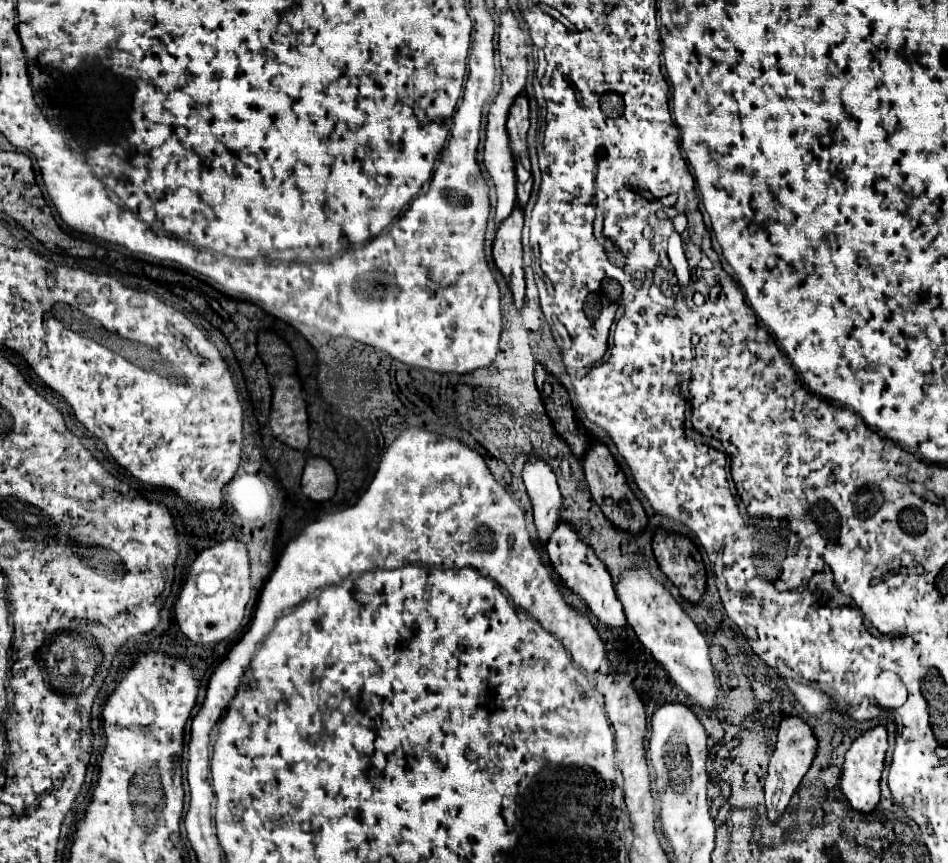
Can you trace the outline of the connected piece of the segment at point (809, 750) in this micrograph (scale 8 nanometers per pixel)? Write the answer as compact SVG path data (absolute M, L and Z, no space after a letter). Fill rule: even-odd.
M786 716L780 722L780 730L778 730L778 742L776 742L776 750L772 754L770 766L768 766L768 778L766 778L766 808L768 808L768 818L774 822L778 820L778 816L784 812L784 808L788 806L792 794L796 792L798 784L802 782L804 774L808 772L814 754L816 754L818 742L816 736L812 732L812 728L800 718L800 716Z

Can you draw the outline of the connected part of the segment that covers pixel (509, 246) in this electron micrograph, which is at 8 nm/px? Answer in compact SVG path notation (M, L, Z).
M520 204L514 206L512 214L498 226L494 238L494 260L504 278L508 280L514 296L514 304L524 304L524 270L522 270L522 244L520 232L524 222L524 210Z

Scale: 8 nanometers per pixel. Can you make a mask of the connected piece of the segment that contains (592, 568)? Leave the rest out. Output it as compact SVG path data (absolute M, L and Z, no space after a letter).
M560 522L556 526L556 532L552 532L552 536L548 538L546 550L550 554L554 570L560 574L564 584L572 592L582 596L582 600L588 604L588 608L594 612L594 616L600 622L606 622L610 628L622 628L626 624L624 610L622 610L622 604L616 598L614 584L612 584L612 578L610 578L610 574L606 570L606 564L600 558L596 558L592 548L578 538L576 530L568 522Z

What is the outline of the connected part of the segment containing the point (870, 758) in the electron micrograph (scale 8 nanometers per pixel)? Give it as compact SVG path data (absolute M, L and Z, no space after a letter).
M880 724L866 730L860 738L856 738L846 754L842 776L840 776L840 790L844 792L844 796L848 798L848 802L856 812L868 814L880 802L880 774L884 770L886 750L888 750L888 736L886 736L886 728Z

